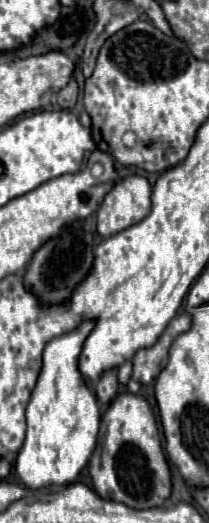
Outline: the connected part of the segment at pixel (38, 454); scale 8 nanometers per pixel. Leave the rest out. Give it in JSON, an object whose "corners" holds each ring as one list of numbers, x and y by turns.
{"corners":[[84,319,76,329,54,337,42,355,42,371,26,407,28,431,24,445,16,459,20,481,30,489,44,489,50,485,72,483,82,467,88,463,98,437,100,407,92,387,78,369,80,353,86,337,92,333,96,319]]}

